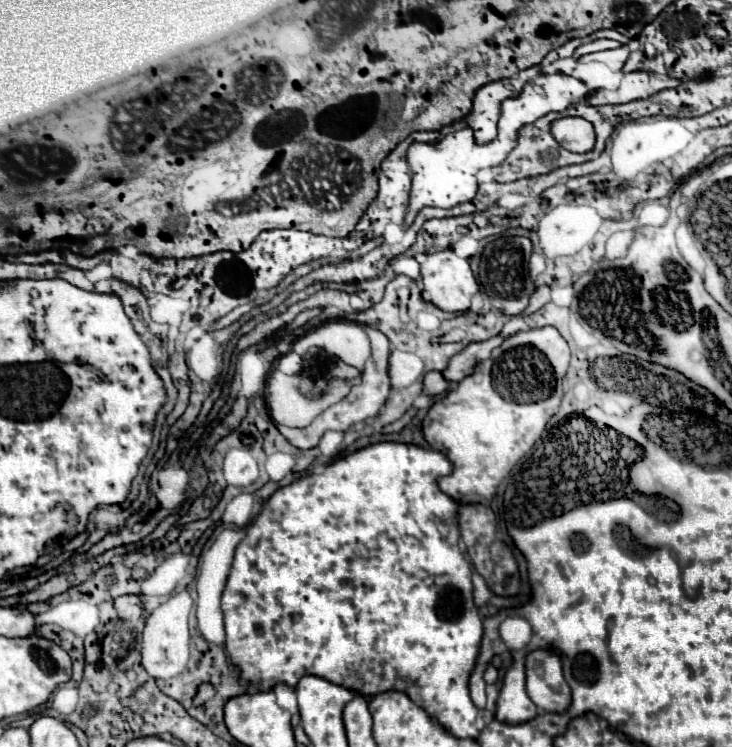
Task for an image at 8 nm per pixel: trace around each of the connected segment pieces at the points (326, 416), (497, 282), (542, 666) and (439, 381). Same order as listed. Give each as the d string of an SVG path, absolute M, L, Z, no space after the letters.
M364 327L366 335L370 337L370 343L372 343L372 357L366 361L364 369L362 369L362 375L360 375L360 383L352 385L350 393L336 405L330 405L322 415L318 415L308 427L302 427L302 429L290 429L290 427L284 427L284 425L278 425L278 431L298 449L312 449L318 445L320 437L328 431L328 429L334 429L334 431L346 431L348 427L352 427L354 423L360 423L368 417L374 417L378 415L380 407L384 405L388 393L390 393L390 377L388 377L388 357L390 357L390 343L388 343L388 337L384 333L380 333L378 329L372 329L372 327Z
M500 237L488 243L484 249L478 281L482 285L482 291L492 299L492 303L508 315L522 313L528 307L530 293L534 291L534 283L530 283L526 267L530 255L532 255L532 243L526 237Z
M536 649L526 657L526 691L536 707L544 713L566 713L572 703L572 693L562 675L562 663L556 653Z
M430 371L424 377L424 393L426 395L440 395L450 387L450 381L444 379L440 371Z

